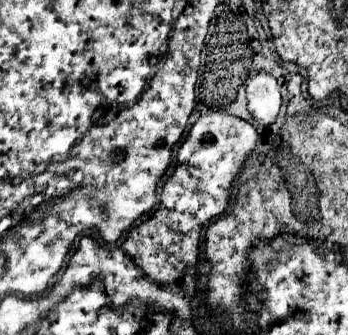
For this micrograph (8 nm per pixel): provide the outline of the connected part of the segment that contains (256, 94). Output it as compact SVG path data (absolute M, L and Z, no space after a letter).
M254 74L246 80L246 98L248 98L248 110L258 120L260 126L270 128L276 122L276 116L282 106L280 86L270 74Z

